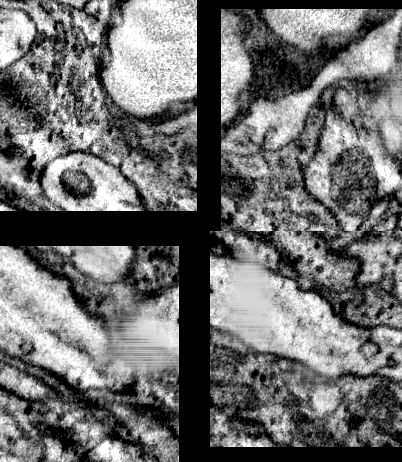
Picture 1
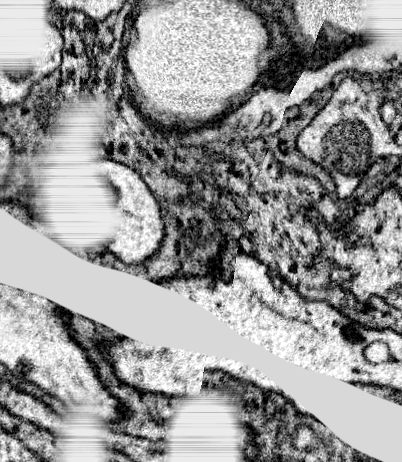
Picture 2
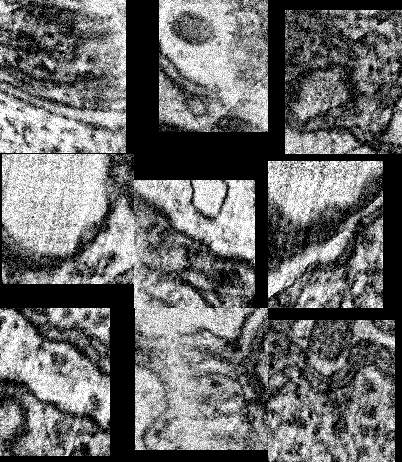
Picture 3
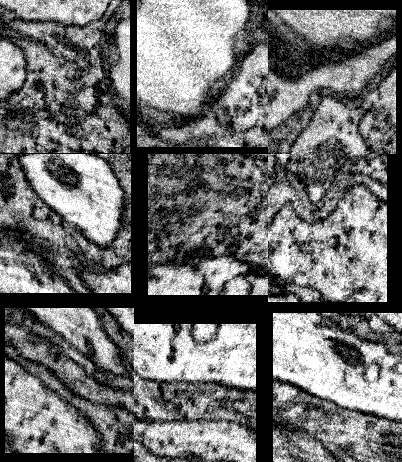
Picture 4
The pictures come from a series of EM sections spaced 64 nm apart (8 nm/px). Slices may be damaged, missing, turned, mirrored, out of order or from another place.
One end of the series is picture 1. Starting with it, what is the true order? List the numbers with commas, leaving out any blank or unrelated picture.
1, 2, 4, 3

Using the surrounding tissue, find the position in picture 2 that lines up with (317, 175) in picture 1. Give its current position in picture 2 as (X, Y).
(307, 141)

